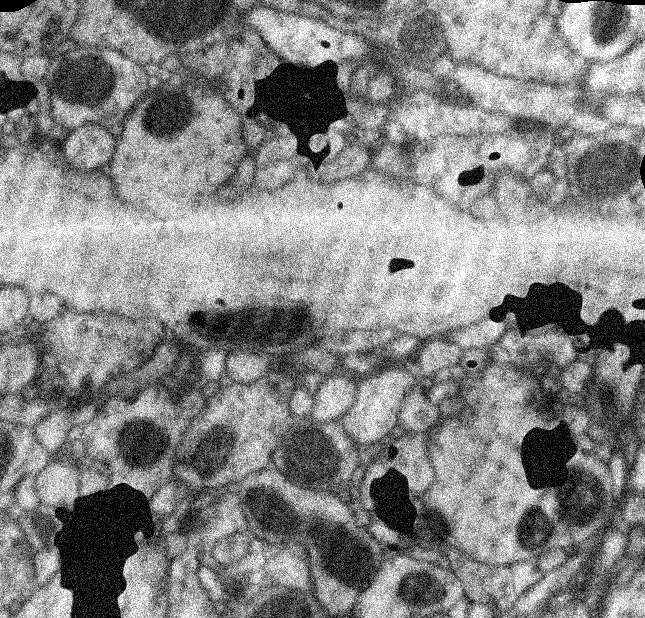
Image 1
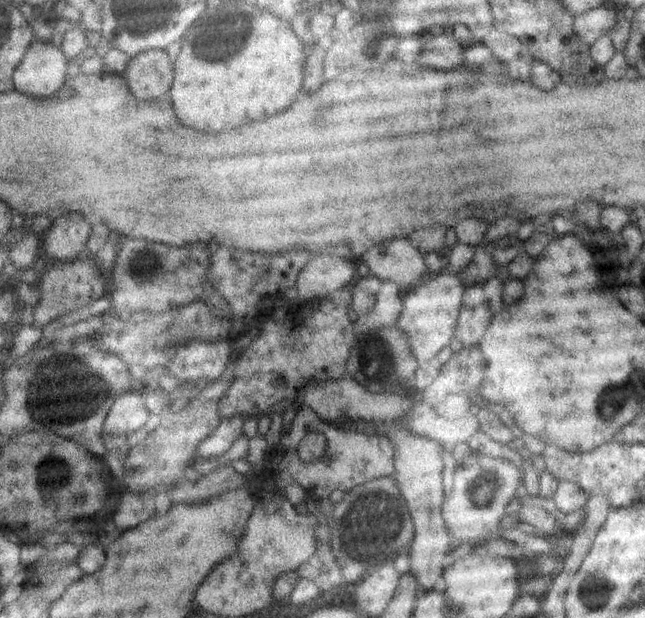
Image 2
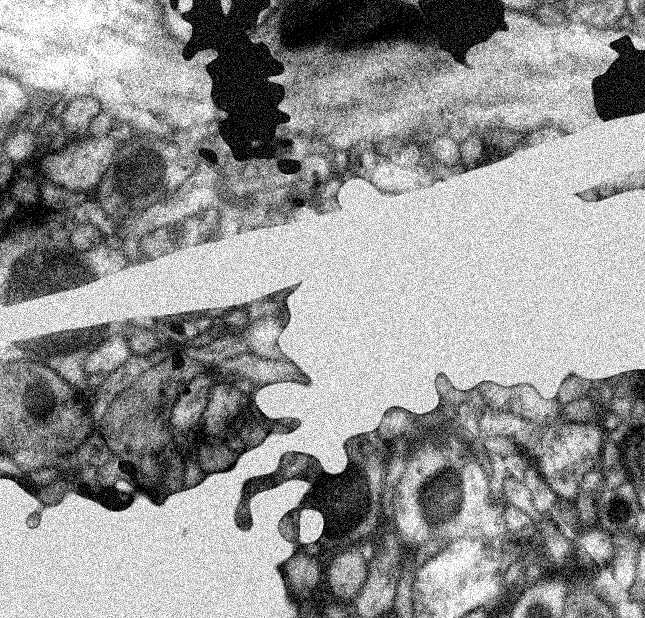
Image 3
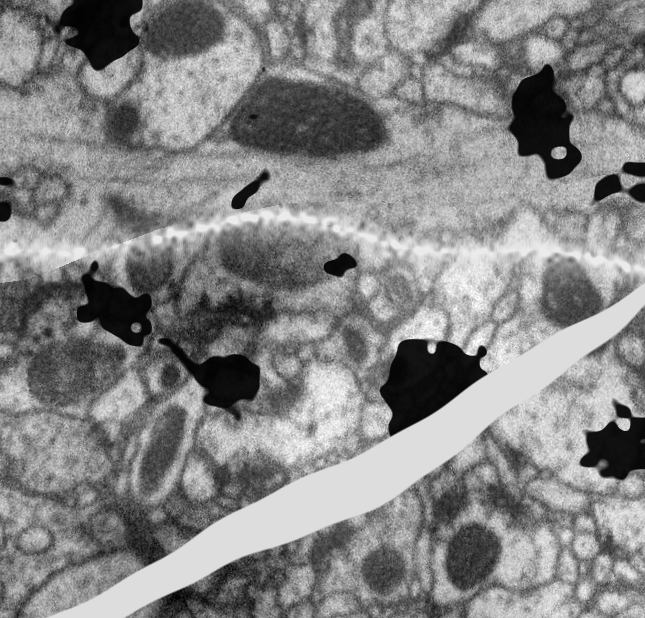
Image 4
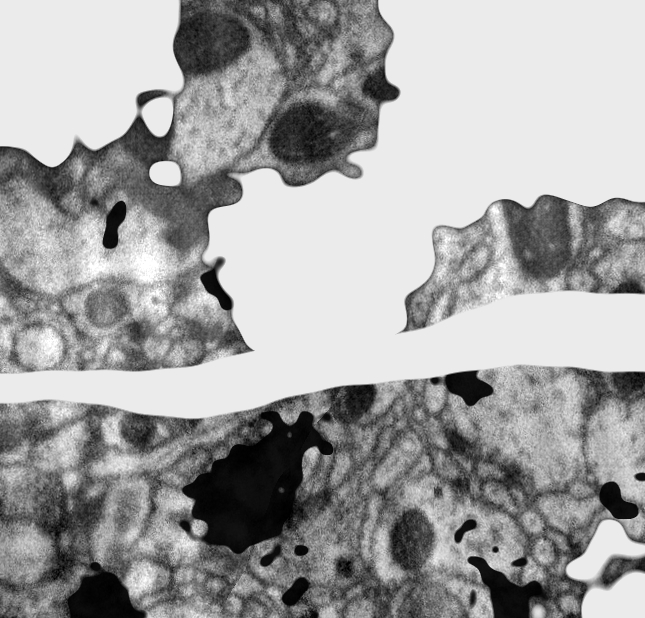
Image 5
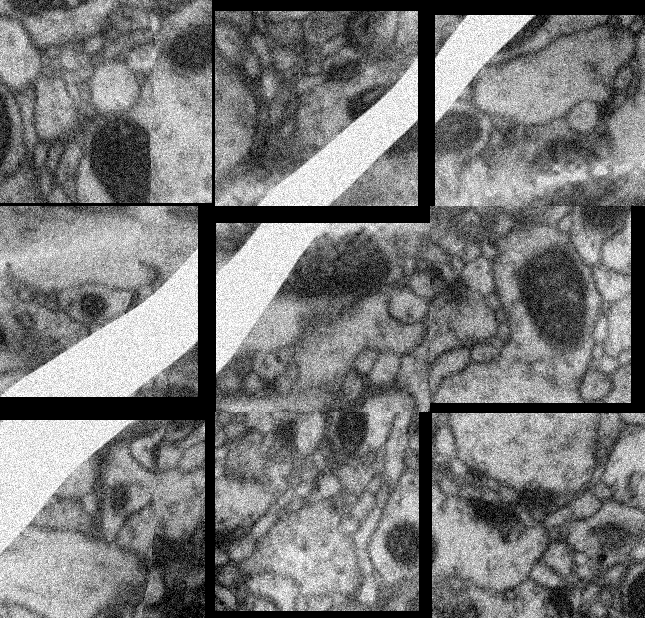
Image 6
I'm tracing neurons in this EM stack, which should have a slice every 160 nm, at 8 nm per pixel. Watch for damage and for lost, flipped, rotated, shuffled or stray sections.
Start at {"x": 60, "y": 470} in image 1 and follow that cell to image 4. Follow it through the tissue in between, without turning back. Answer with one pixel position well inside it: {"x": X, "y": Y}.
{"x": 126, "y": 398}

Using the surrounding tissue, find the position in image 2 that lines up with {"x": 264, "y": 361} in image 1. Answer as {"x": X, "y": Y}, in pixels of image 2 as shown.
{"x": 327, "y": 270}

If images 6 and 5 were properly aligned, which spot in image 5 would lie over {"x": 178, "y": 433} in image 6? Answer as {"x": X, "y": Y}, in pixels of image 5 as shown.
{"x": 137, "y": 439}

